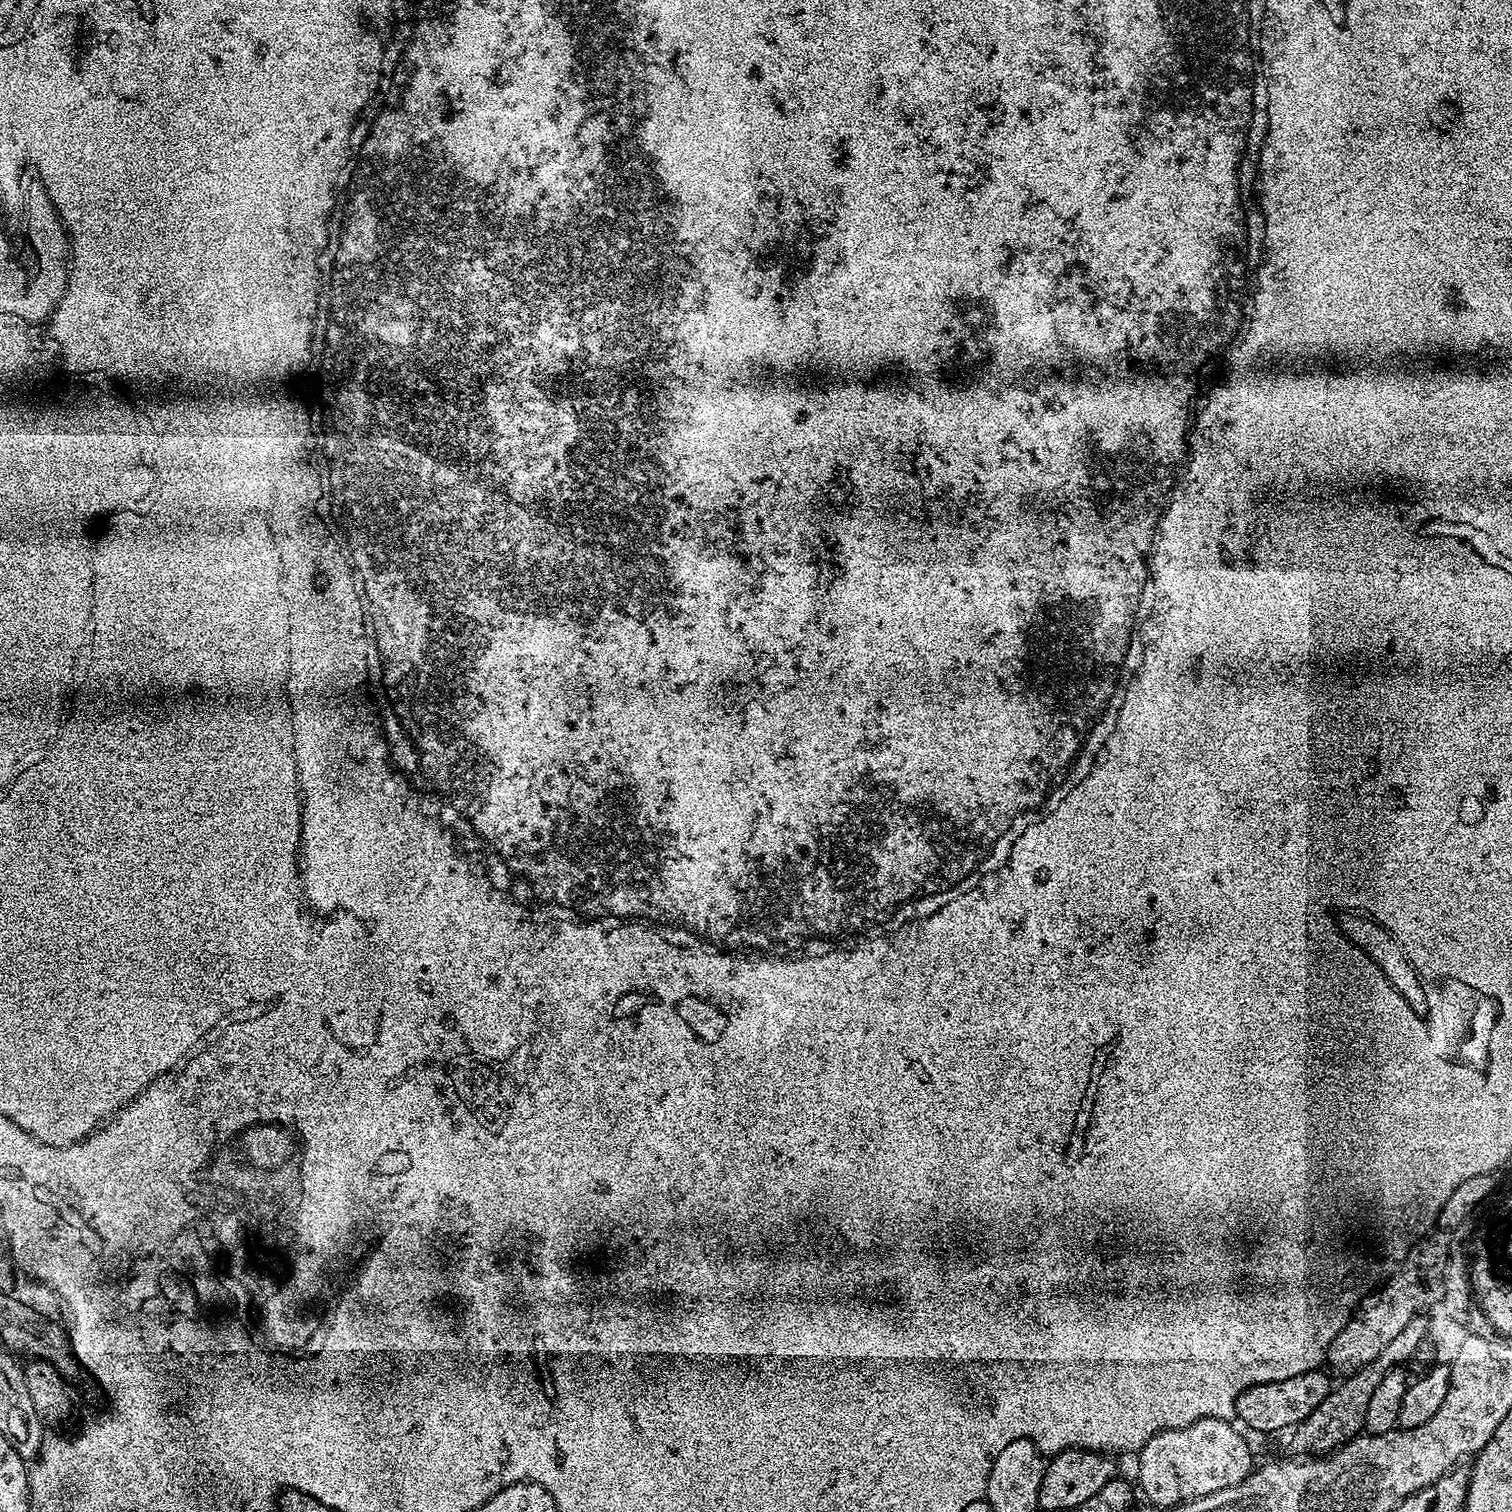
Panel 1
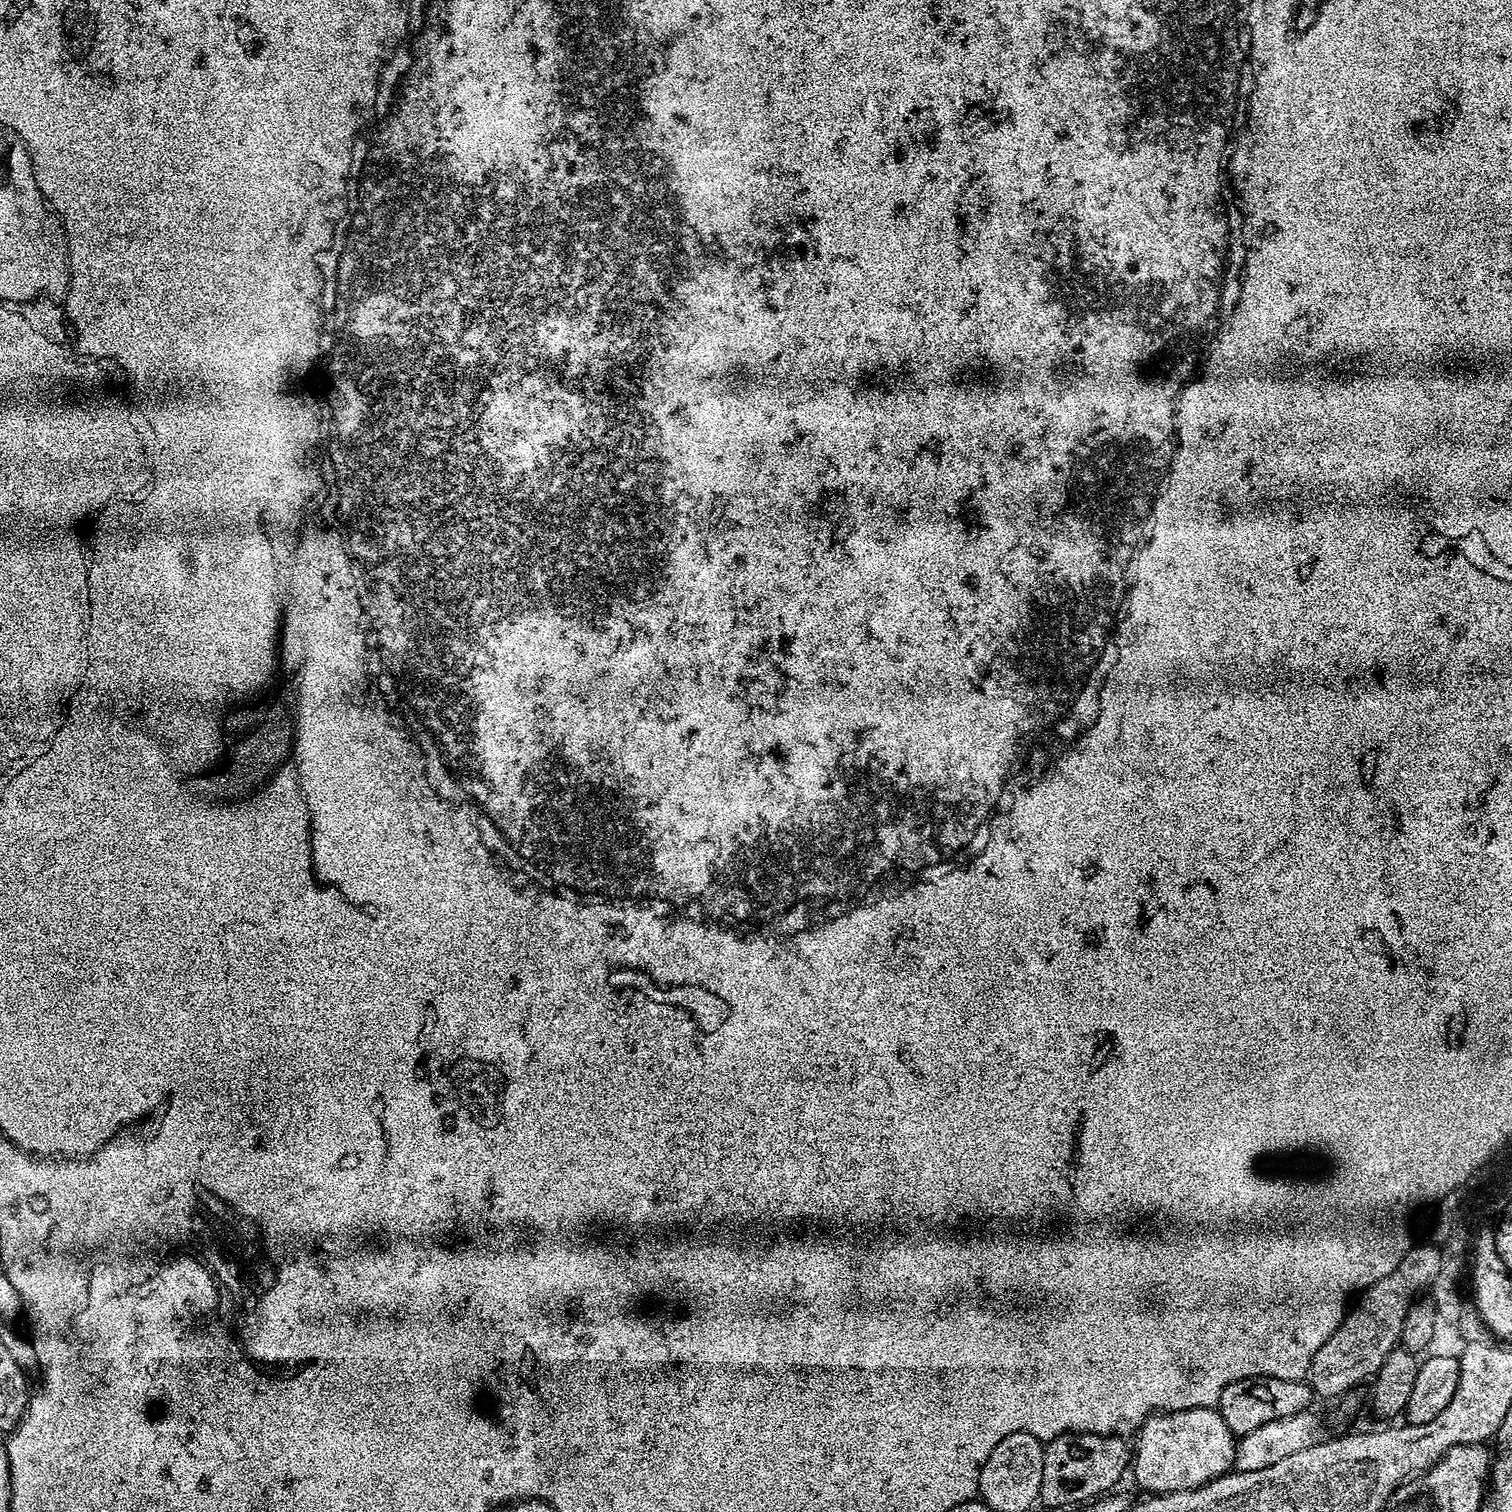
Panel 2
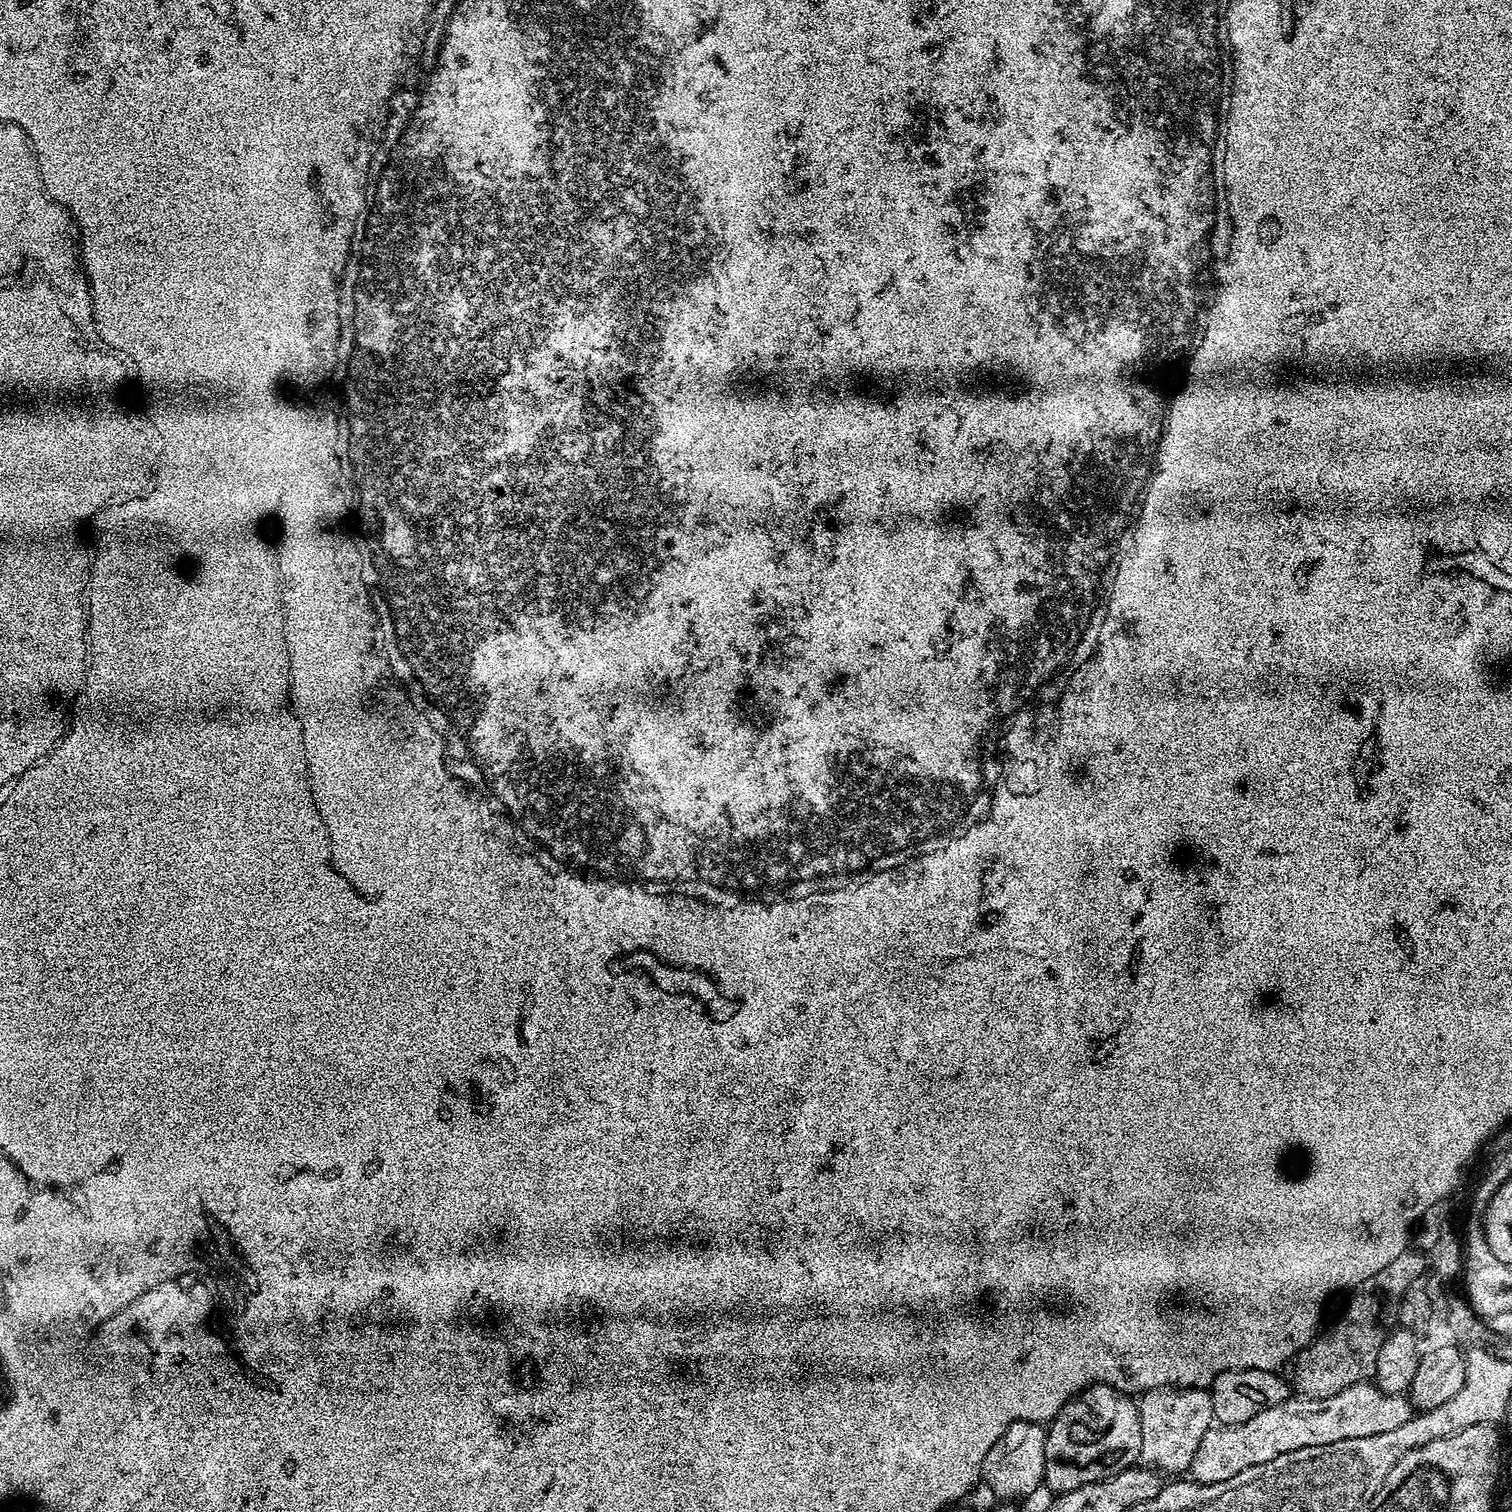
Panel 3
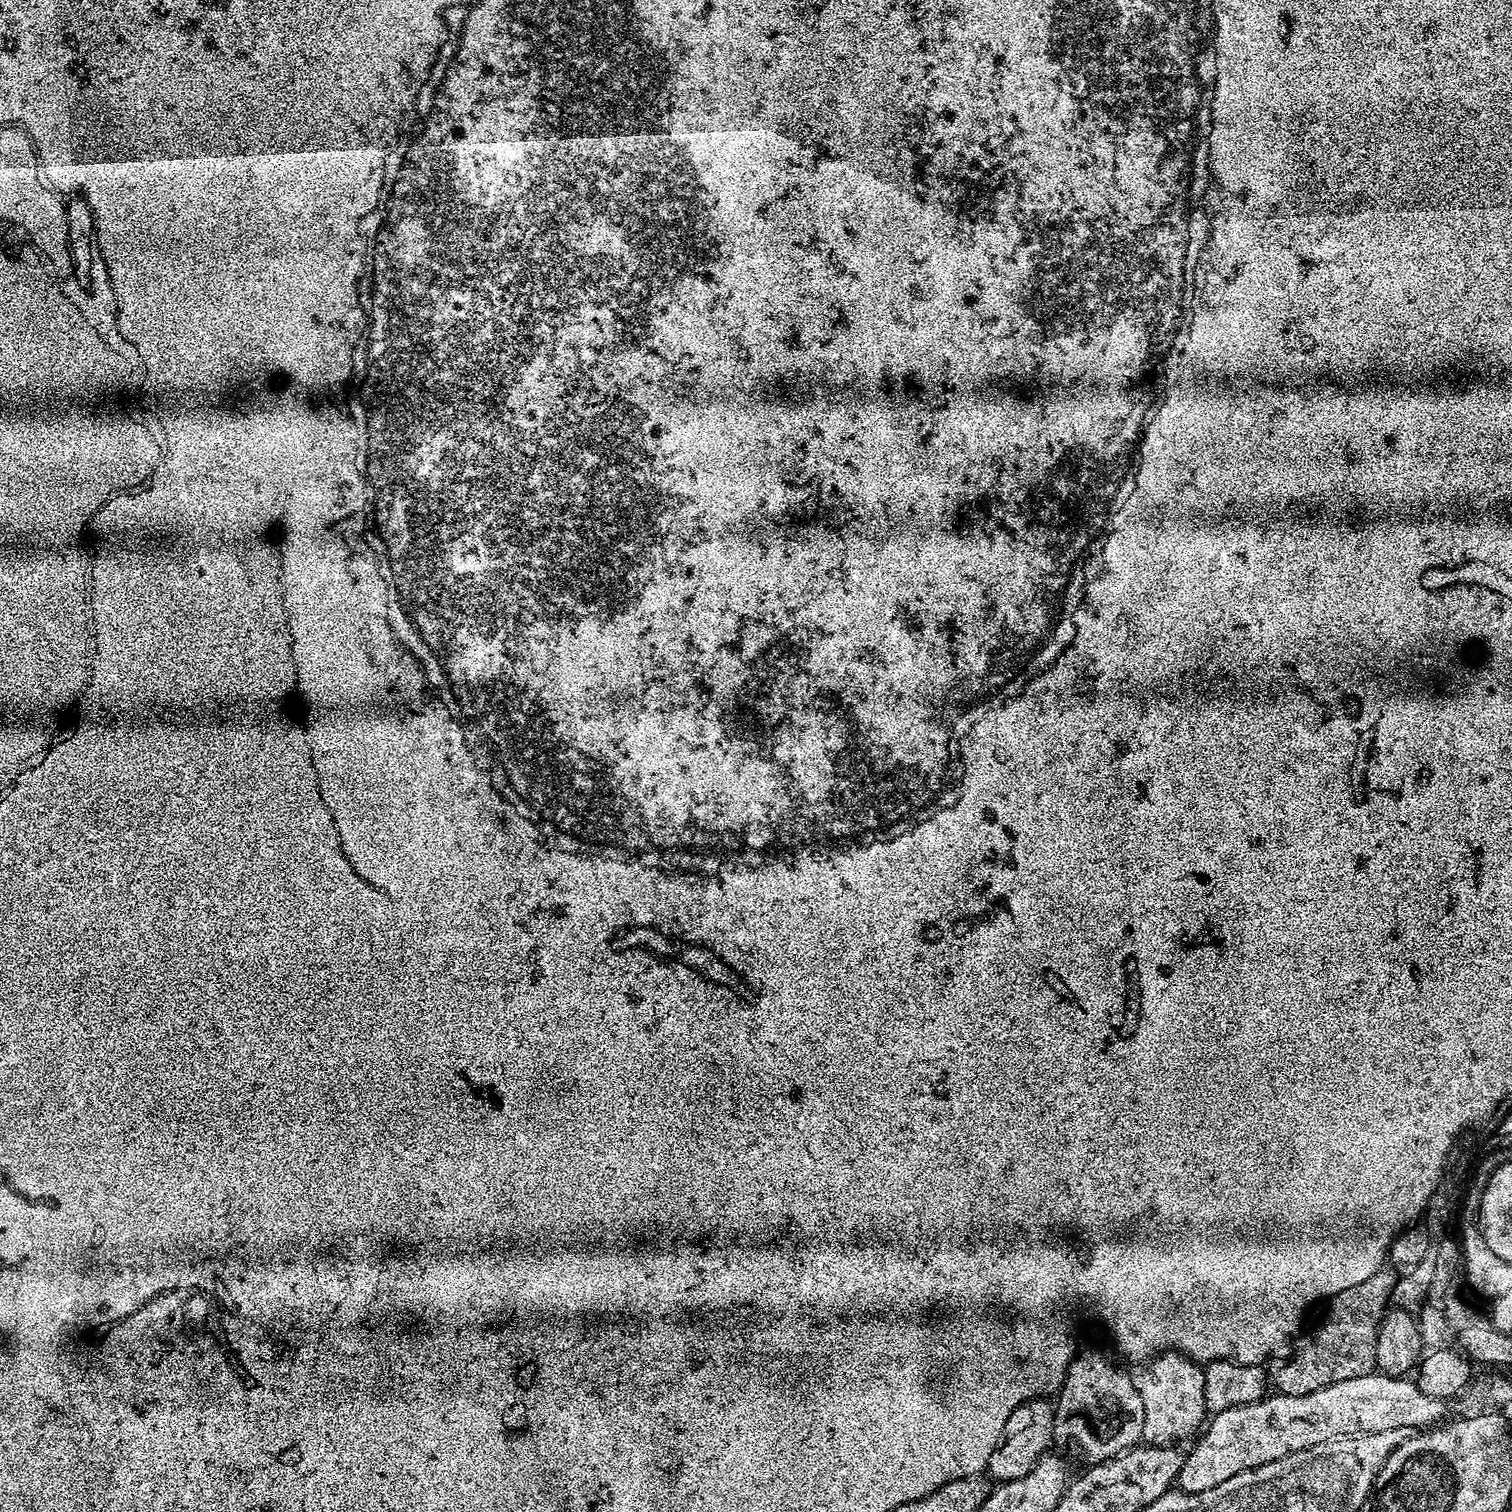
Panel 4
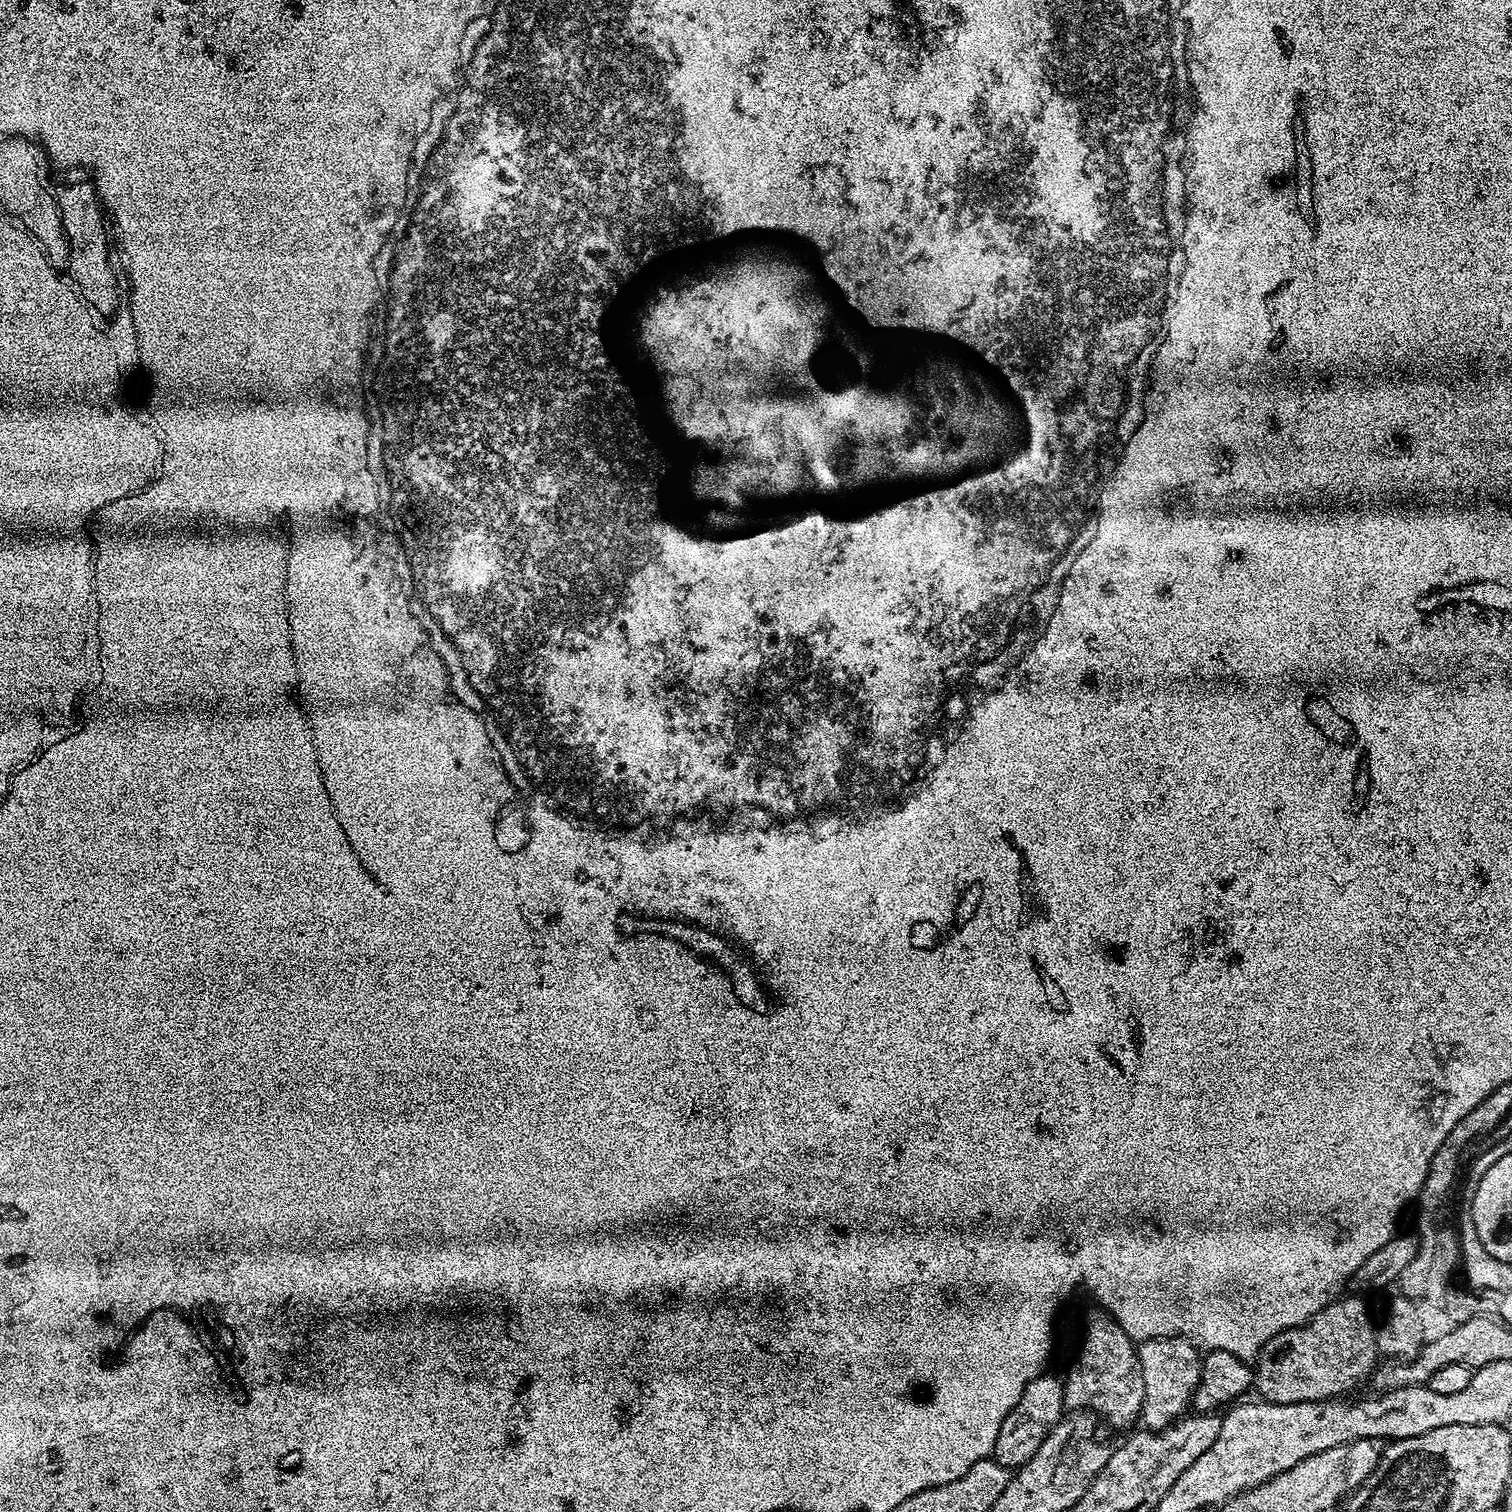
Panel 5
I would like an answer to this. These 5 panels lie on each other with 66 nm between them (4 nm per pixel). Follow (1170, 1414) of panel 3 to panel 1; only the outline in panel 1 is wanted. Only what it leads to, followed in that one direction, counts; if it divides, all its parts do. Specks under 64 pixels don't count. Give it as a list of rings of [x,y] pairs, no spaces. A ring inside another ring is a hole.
[[[1200,1417],[1180,1428],[1156,1432],[1138,1453],[1138,1480],[1145,1496],[1156,1506],[1170,1510],[1187,1500],[1216,1493],[1244,1481],[1256,1461],[1245,1438],[1224,1419]]]

